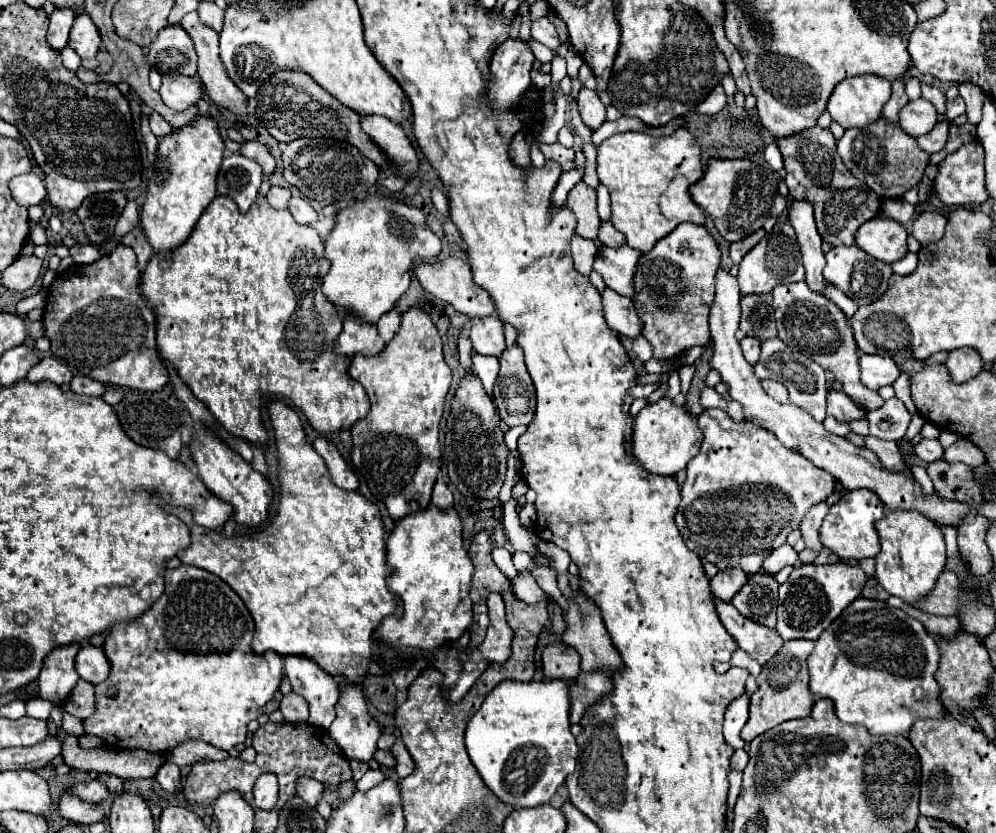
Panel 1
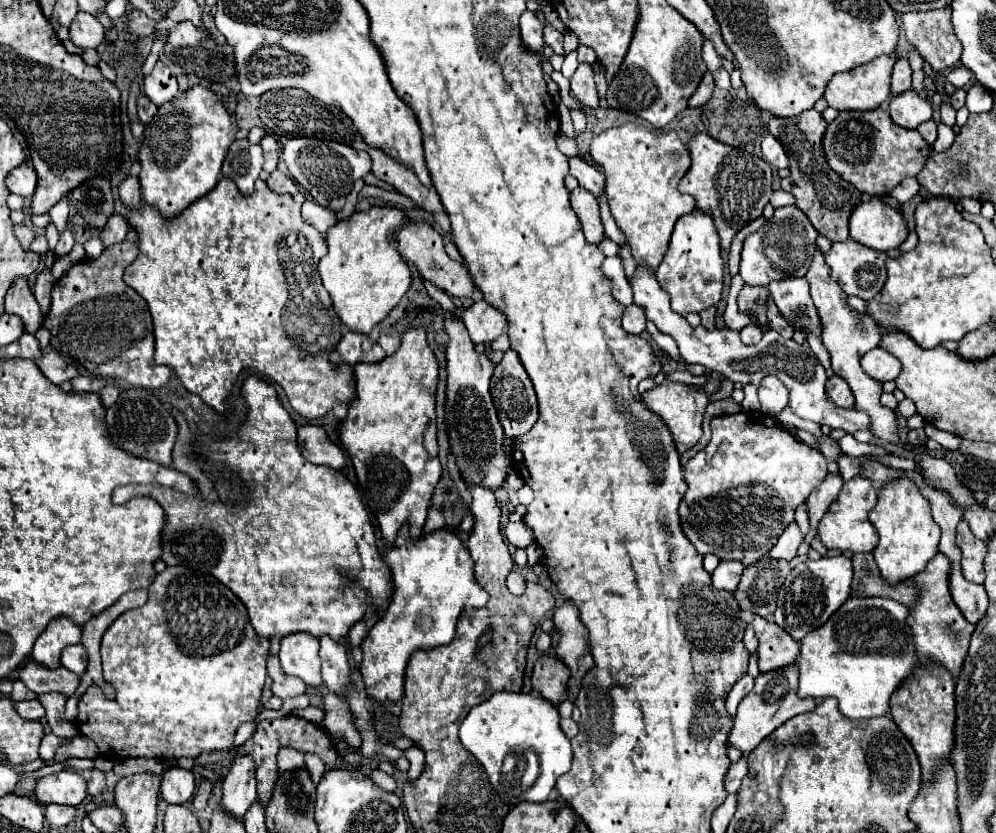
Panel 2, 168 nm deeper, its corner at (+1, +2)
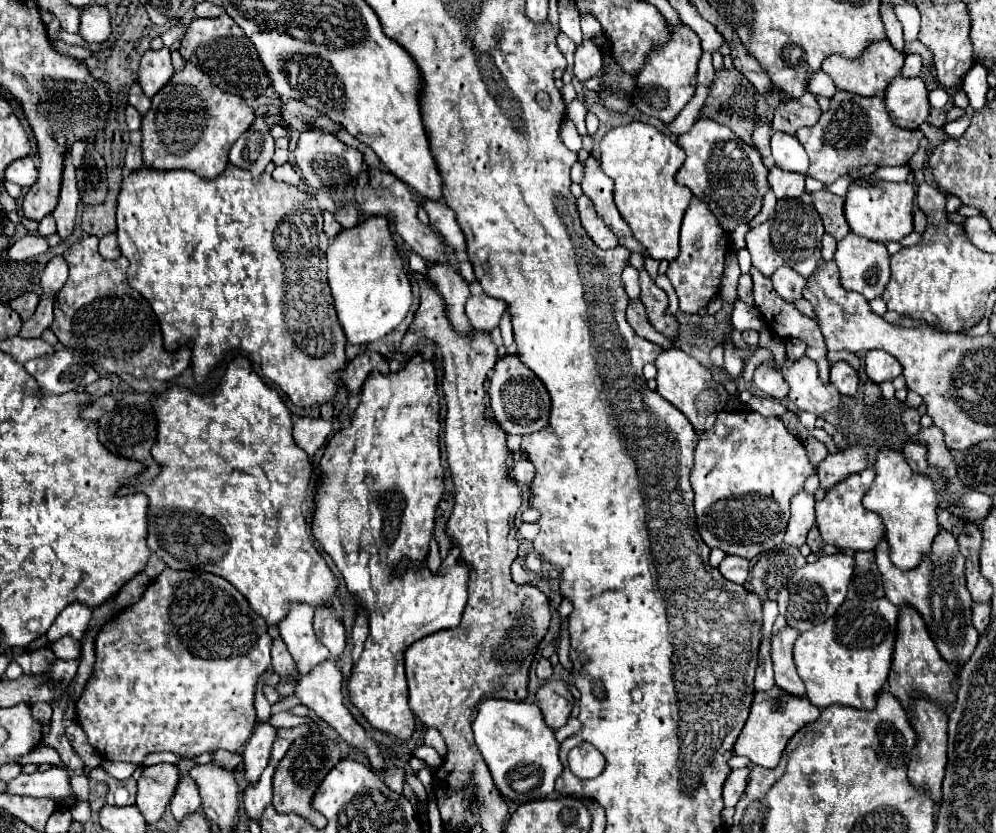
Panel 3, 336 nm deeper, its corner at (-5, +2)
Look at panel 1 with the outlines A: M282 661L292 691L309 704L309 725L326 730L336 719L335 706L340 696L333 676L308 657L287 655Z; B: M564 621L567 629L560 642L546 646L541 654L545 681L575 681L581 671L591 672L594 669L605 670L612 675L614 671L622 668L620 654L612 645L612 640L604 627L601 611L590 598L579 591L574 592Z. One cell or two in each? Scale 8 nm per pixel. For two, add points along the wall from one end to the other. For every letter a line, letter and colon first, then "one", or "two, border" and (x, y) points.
A: one
B: two, border (560, 642), (569, 645), (577, 653), (581, 670)

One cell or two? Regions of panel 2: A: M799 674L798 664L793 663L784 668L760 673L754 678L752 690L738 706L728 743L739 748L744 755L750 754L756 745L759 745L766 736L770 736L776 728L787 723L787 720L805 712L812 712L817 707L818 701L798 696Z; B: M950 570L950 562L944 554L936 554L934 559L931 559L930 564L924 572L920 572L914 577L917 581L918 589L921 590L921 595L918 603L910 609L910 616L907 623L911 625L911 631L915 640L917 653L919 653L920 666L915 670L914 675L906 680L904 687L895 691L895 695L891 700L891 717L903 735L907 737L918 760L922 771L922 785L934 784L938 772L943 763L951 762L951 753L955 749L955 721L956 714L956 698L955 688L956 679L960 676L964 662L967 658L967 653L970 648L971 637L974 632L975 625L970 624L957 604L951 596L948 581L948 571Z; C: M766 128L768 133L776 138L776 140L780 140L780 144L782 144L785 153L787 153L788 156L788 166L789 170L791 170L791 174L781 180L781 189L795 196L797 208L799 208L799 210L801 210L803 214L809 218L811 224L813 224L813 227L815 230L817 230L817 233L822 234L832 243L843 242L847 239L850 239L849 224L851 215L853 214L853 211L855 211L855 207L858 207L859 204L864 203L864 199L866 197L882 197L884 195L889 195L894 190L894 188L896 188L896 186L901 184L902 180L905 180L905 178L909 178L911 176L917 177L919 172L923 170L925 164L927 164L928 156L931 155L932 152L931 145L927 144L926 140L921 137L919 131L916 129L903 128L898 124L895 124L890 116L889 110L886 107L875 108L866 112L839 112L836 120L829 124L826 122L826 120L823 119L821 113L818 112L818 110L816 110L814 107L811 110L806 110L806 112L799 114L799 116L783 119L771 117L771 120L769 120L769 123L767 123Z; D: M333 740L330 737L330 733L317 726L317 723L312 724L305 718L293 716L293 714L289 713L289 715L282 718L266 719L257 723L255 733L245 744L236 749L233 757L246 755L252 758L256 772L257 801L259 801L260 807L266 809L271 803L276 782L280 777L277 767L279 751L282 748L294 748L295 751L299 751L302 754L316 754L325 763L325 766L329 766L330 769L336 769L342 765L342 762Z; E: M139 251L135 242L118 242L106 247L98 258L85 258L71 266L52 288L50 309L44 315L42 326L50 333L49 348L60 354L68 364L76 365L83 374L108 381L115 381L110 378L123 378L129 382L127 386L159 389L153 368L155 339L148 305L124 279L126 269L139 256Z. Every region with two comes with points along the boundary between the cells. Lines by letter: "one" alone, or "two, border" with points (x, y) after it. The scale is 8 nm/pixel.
A: one
B: two, border (920, 665), (922, 664), (928, 668), (932, 664), (939, 664), (955, 679)
C: two, border (828, 124), (822, 138), (822, 147), (827, 163), (866, 196)
D: one
E: one

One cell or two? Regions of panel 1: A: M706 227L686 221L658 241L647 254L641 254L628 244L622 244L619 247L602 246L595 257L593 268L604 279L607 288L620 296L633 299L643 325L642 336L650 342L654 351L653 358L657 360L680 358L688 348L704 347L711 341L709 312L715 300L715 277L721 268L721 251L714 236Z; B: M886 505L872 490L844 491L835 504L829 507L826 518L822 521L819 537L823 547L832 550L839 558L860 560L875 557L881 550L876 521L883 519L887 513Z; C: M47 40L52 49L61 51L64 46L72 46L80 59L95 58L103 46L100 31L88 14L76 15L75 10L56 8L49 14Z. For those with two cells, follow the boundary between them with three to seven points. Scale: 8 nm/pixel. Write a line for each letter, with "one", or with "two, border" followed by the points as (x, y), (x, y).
A: two, border (641, 254), (634, 270), (634, 299)
B: one
C: two, border (77, 15), (73, 19), (67, 34), (68, 44)

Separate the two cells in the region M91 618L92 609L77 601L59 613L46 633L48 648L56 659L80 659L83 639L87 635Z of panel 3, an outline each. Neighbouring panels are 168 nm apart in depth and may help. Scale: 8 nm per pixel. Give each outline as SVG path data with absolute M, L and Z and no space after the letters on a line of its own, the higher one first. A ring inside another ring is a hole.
M72 602L62 610L49 627L46 636L52 643L63 636L83 641L86 637L87 627L92 618L92 609L80 602Z
M63 636L52 643L48 643L48 648L53 652L56 659L74 660L80 659L83 641L75 640L69 636Z

